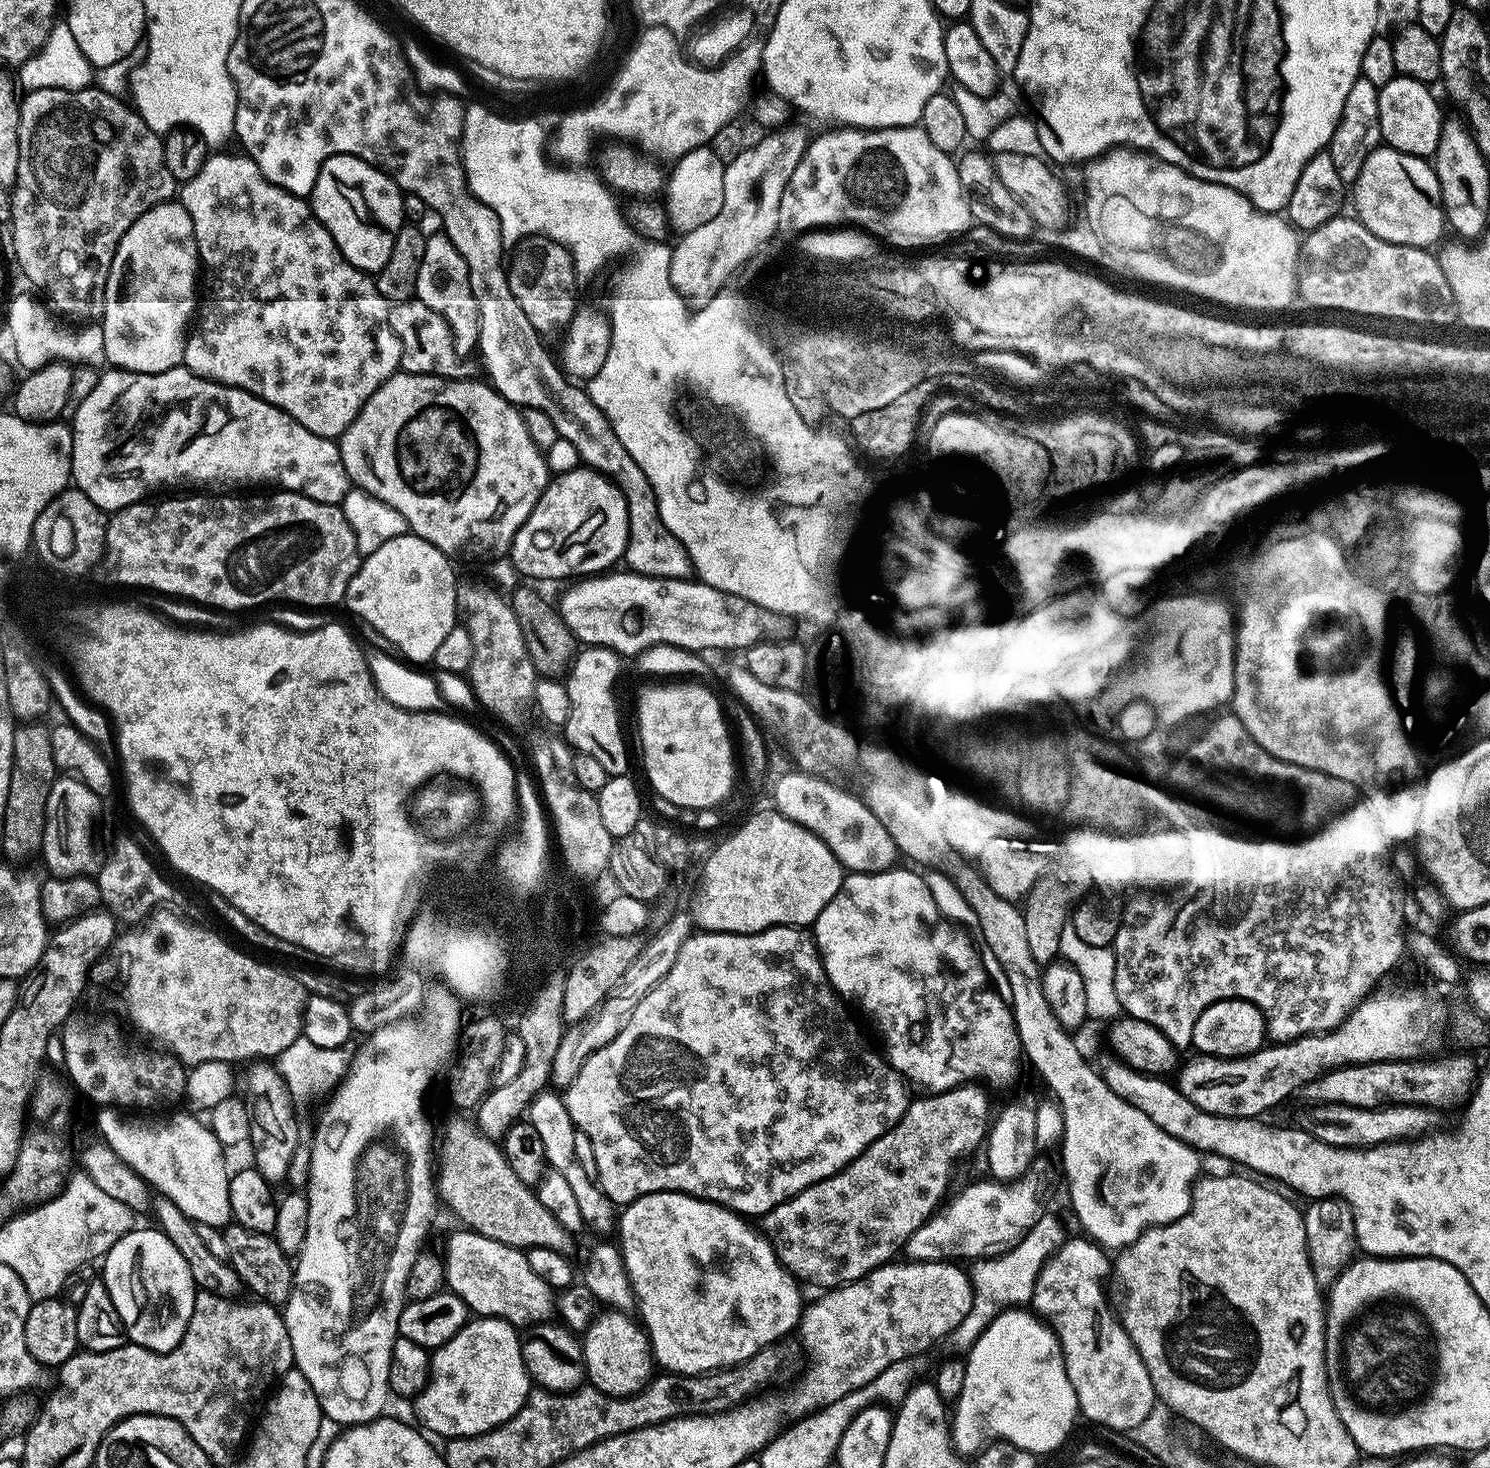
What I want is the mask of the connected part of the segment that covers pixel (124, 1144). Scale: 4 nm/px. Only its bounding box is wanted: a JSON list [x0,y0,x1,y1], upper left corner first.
[96,1107,232,1229]

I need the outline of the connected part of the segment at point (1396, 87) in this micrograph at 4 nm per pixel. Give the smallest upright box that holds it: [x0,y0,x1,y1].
[1378,74,1444,157]

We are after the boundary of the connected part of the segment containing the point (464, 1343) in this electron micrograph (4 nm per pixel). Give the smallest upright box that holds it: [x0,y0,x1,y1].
[414,1316,534,1437]

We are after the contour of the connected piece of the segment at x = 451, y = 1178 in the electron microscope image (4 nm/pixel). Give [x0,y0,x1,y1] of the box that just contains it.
[438,1119,577,1257]

